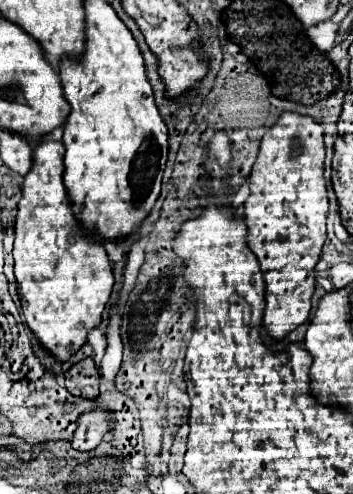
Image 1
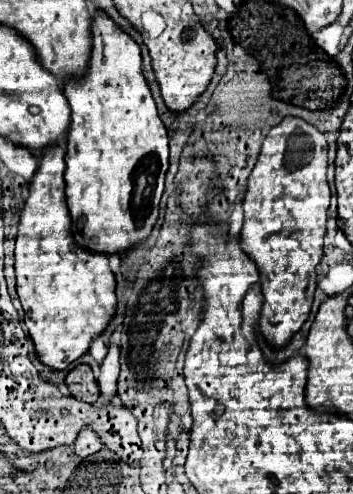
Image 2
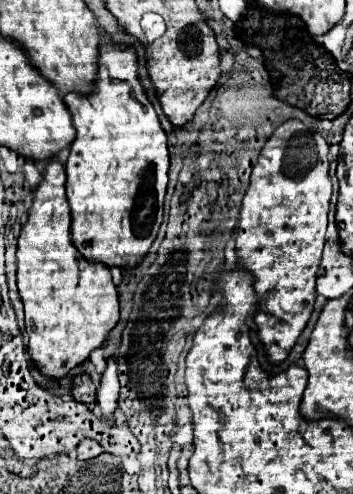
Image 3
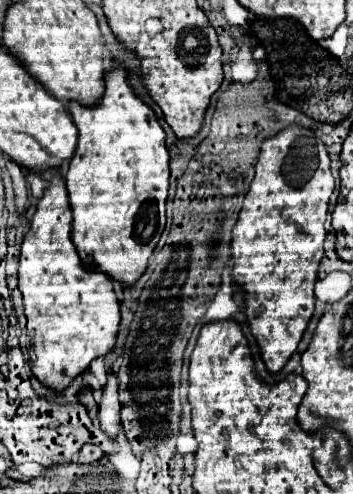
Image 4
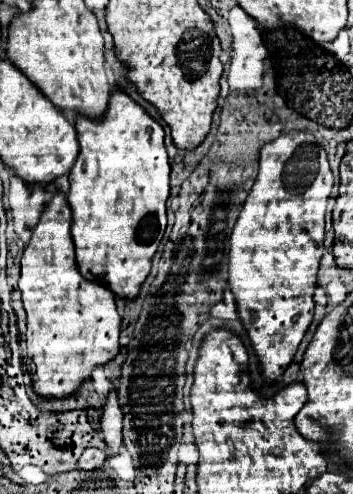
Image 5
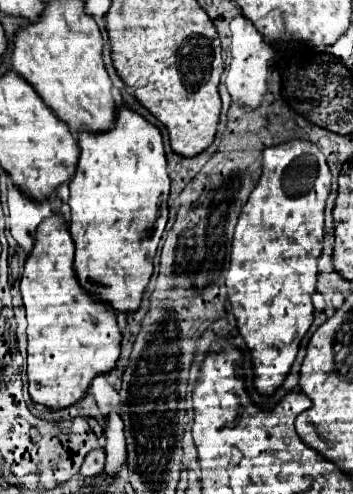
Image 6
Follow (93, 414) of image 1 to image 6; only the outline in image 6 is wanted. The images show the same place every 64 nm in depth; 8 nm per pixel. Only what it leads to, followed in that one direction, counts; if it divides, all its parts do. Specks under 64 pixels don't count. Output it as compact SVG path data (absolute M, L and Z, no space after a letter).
M92 450L92 452L88 452L86 458L84 458L84 462L82 462L80 474L82 476L98 476L98 474L102 474L104 460L106 460L104 450Z

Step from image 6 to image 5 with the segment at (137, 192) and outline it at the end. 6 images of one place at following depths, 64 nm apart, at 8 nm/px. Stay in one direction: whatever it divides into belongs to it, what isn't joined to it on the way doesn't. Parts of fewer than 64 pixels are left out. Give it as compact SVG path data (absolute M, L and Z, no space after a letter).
M120 86L110 94L110 100L108 100L108 108L102 116L98 118L88 118L84 114L76 114L74 116L74 126L76 126L76 132L78 132L78 142L80 142L80 154L68 174L68 180L70 180L70 192L68 192L68 204L72 208L72 240L74 240L74 246L76 246L76 262L78 262L78 268L82 272L84 278L88 276L94 276L102 282L108 284L108 288L122 296L122 298L136 298L138 296L138 290L140 290L140 284L144 282L144 278L148 276L150 272L150 258L154 256L162 236L164 236L164 230L166 230L166 198L170 194L170 162L168 162L168 154L166 154L166 146L164 146L164 130L162 126L138 104L134 102Z

